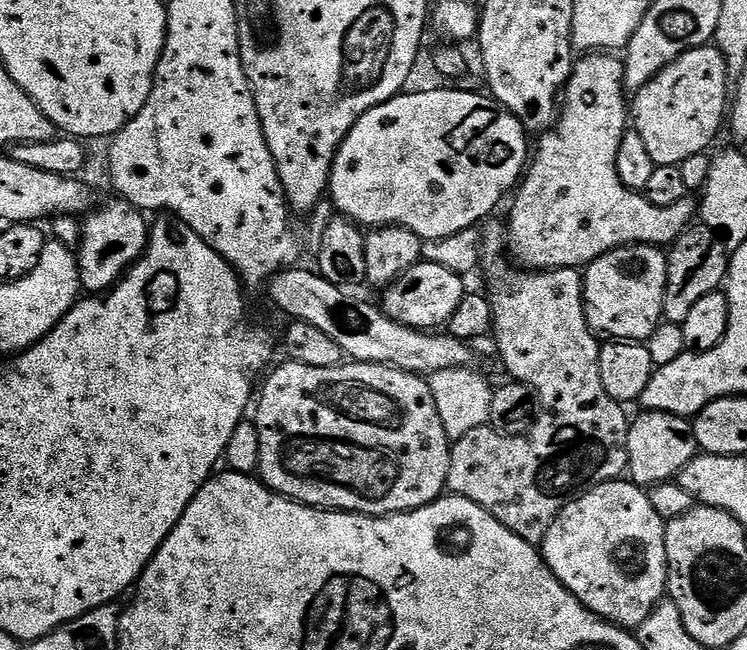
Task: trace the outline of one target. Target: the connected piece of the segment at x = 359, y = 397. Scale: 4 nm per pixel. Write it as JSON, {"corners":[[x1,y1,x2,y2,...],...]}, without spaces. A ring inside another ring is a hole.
{"corners":[[284,362,281,368,275,368,267,373,263,381,264,389,261,392,259,389,258,399,254,404,254,423,258,430,258,438,262,442,258,476,269,488,283,496,289,496,299,504,309,504,312,508,327,508,334,512,357,512,363,516,392,516,396,512,413,512,414,509,426,506,445,495,450,474,452,444,446,430,442,430,442,418,438,418,434,394,430,394,430,386,423,375,404,372,401,368,393,368,391,364,363,362,345,362,337,368,319,368]]}

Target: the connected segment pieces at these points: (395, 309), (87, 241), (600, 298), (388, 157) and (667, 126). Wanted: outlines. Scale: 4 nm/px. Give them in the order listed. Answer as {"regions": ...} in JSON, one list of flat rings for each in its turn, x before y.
{"regions":[[[427,262,415,264,383,289,384,304,382,303,382,310,390,319,411,328,443,329,448,323,450,314,454,314,454,310,458,310,458,302,462,302,466,291,464,282,466,280,463,275,447,269,446,266]],[[115,198,100,209,87,213,84,233,80,236,78,259,80,261,80,286,85,293,103,294,115,288,120,277,143,256,148,249,149,221,141,209,126,199]],[[627,244,602,254,582,272,584,278,584,309,593,332,613,340,647,341,652,331,662,323,664,295,668,281,668,258,663,247,655,244]],[[432,88,429,92,405,91,403,94,394,97,393,100,386,101,385,104,374,106,350,130,348,137,340,143,340,148,336,152,336,160,332,164,332,177,328,179,328,192,332,200,336,203,335,211,341,216,347,216,349,220,355,220,357,224,365,229,383,228,385,226,395,226,405,228,420,236,421,241,430,241,450,238,467,228,476,228,481,222,487,221,488,216,500,204,500,199,517,187,522,173,530,160,530,148,528,152,529,133,503,108,497,100,493,100,491,95,483,94,479,96,476,92,455,92,452,88]],[[715,46,691,48,683,52,674,62,666,65,646,86,635,89,630,100,630,124,638,134,642,134,642,143,656,165,684,166,687,160,700,156,716,140,720,128,725,127,726,113,730,107,730,77,728,67,720,49]]]}

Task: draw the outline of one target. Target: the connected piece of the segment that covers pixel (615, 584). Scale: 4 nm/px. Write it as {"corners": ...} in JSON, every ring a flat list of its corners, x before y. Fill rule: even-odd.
{"corners":[[631,479,611,480,597,488,583,492,554,518,550,530,542,545,545,564,590,610,595,616,601,616,609,624,618,624,625,630,639,628,656,605,665,599,668,587,668,563,666,562,666,521,650,506,647,491]]}

